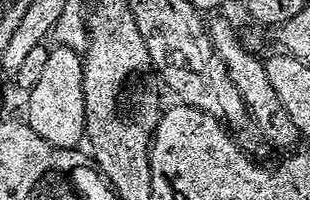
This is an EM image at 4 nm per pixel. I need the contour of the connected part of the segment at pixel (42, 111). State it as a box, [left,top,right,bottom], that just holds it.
[24,47,86,148]

